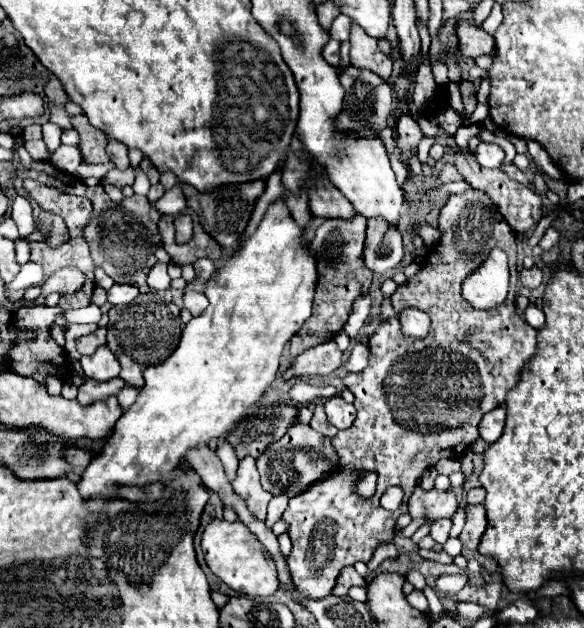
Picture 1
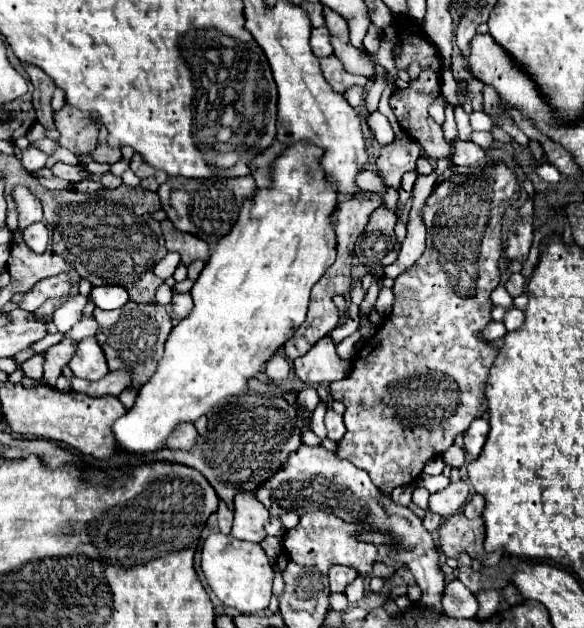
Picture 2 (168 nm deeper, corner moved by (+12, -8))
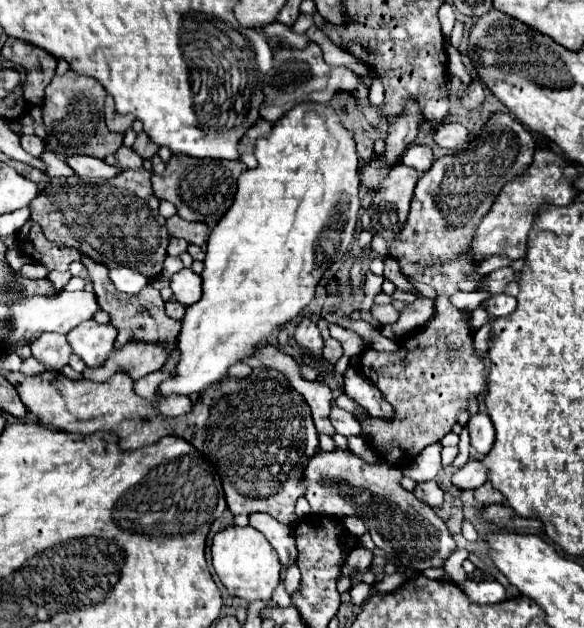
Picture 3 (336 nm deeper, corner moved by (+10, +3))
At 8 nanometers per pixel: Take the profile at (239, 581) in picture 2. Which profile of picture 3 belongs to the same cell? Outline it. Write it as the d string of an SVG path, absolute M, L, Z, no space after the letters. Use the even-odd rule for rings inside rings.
M230 525L212 539L212 567L230 595L246 601L268 601L280 583L280 561L268 539L254 527Z

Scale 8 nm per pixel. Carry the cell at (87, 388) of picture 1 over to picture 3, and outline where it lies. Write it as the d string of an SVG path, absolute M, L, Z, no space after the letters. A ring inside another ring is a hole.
M130 343L124 349L114 349L104 365L98 369L86 369L84 379L90 381L108 381L116 373L126 373L130 379L138 381L140 377L158 371L166 363L166 353L158 345Z

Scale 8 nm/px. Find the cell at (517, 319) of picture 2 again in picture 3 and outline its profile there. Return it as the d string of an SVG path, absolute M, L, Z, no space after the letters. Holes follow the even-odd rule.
M502 293L502 295L490 297L490 299L484 303L484 307L486 307L488 313L492 313L492 315L496 315L496 317L504 317L504 315L510 315L510 313L518 307L518 301L516 301L516 297L510 297L510 295Z

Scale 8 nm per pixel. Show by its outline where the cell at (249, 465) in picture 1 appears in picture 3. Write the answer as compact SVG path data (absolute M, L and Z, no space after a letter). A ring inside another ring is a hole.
M250 513L248 519L250 519L250 527L264 533L264 537L276 549L276 553L284 565L288 565L290 561L296 559L298 553L296 553L296 545L294 545L294 533L288 525L278 523L274 517L270 517L266 513Z

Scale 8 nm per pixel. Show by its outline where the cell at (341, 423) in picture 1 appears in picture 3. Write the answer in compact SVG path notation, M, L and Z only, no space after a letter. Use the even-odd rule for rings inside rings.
M332 407L330 411L330 421L334 425L334 429L344 435L344 437L350 437L350 435L358 435L360 433L360 423L356 421L356 417L340 407Z

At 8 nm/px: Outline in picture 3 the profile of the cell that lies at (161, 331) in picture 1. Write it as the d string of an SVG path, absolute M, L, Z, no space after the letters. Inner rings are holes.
M82 257L82 263L88 269L88 277L94 285L94 295L98 299L98 305L102 311L106 311L110 315L110 325L116 327L118 331L118 339L116 339L116 349L124 347L126 343L132 341L142 341L142 343L154 343L154 345L162 345L166 355L168 355L168 363L164 365L164 369L170 369L170 359L176 355L176 335L180 331L180 321L170 319L164 313L164 299L160 297L160 291L146 285L144 291L140 291L138 295L124 295L120 291L114 289L114 285L108 279L108 267L102 263L92 261L90 257Z

